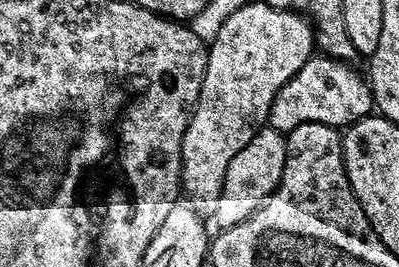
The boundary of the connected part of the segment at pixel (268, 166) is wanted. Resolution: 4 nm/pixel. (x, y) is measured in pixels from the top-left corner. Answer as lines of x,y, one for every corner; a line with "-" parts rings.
269,126
259,128
252,142
248,142
248,146
244,146
244,150
240,150
232,162
228,162
228,174
224,174
222,192
212,205
217,227
231,228
236,222
251,216
277,190
285,165
286,136

